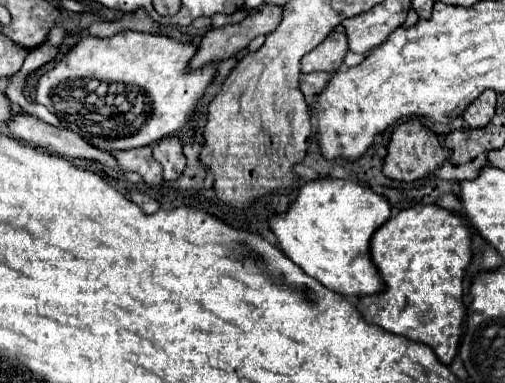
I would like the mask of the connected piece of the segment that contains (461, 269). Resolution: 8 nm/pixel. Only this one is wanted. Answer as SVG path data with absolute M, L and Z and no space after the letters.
M414 205L402 209L396 217L388 219L372 237L372 259L386 281L386 291L374 297L362 297L358 309L364 311L370 303L378 305L378 313L370 317L370 323L380 325L382 329L414 339L432 347L436 357L450 365L450 361L457 355L463 333L463 322L467 308L463 303L463 277L472 261L472 235L468 225L462 221L460 215L446 211L438 205Z

